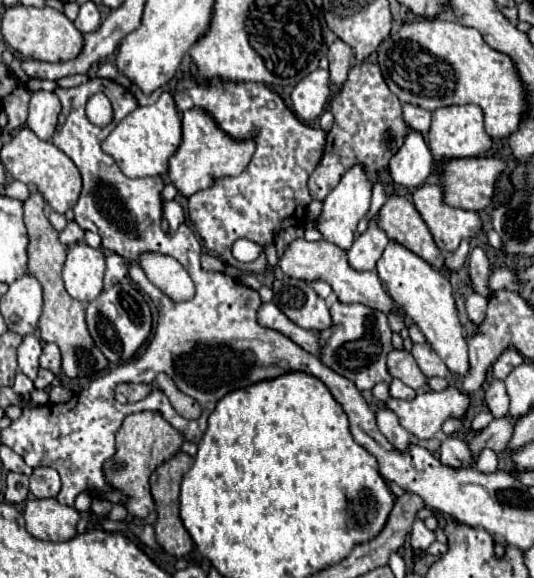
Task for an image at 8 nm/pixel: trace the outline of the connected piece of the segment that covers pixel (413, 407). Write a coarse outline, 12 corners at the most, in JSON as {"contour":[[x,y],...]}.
{"contour":[[449,386],[389,398],[383,406],[421,440],[439,434],[447,418],[465,414],[469,396]]}

